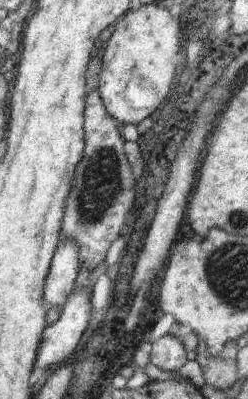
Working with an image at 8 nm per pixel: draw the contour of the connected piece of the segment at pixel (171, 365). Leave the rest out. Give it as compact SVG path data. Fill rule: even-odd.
M174 335L162 336L151 346L150 363L163 371L175 373L188 360L182 341Z

